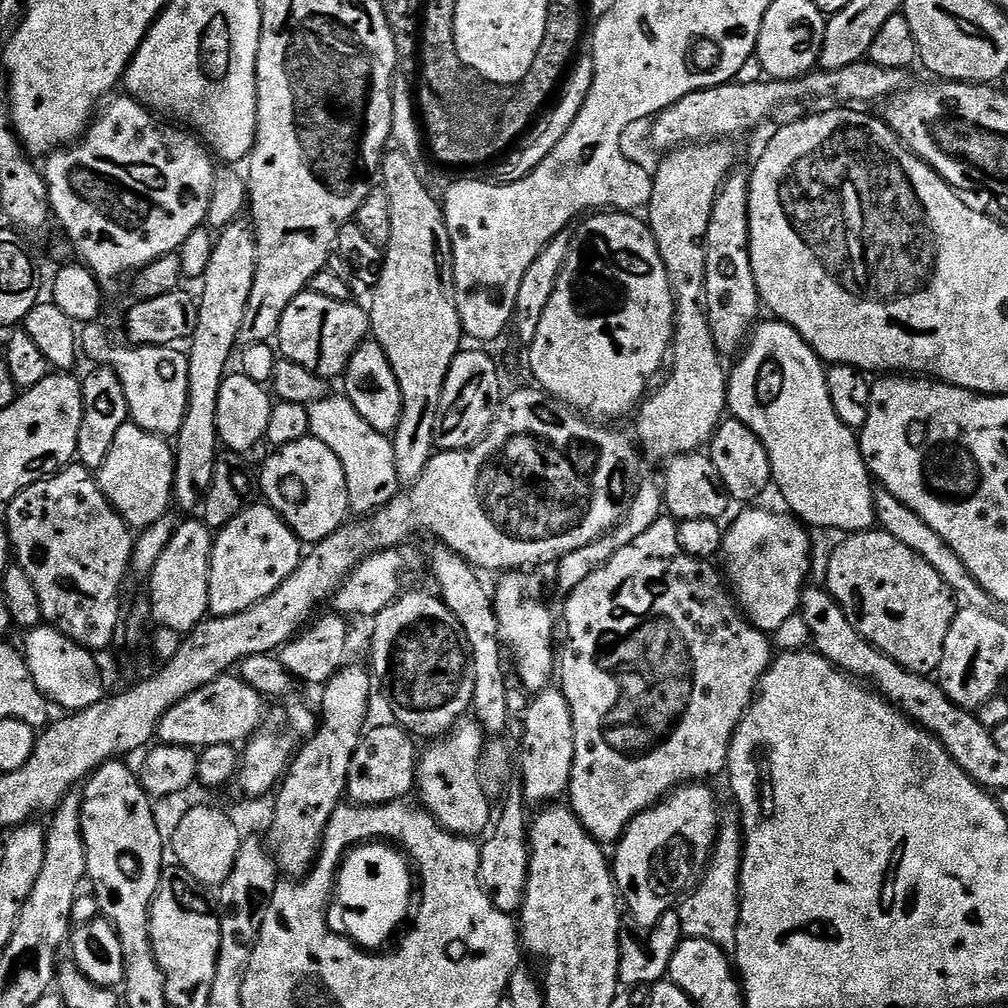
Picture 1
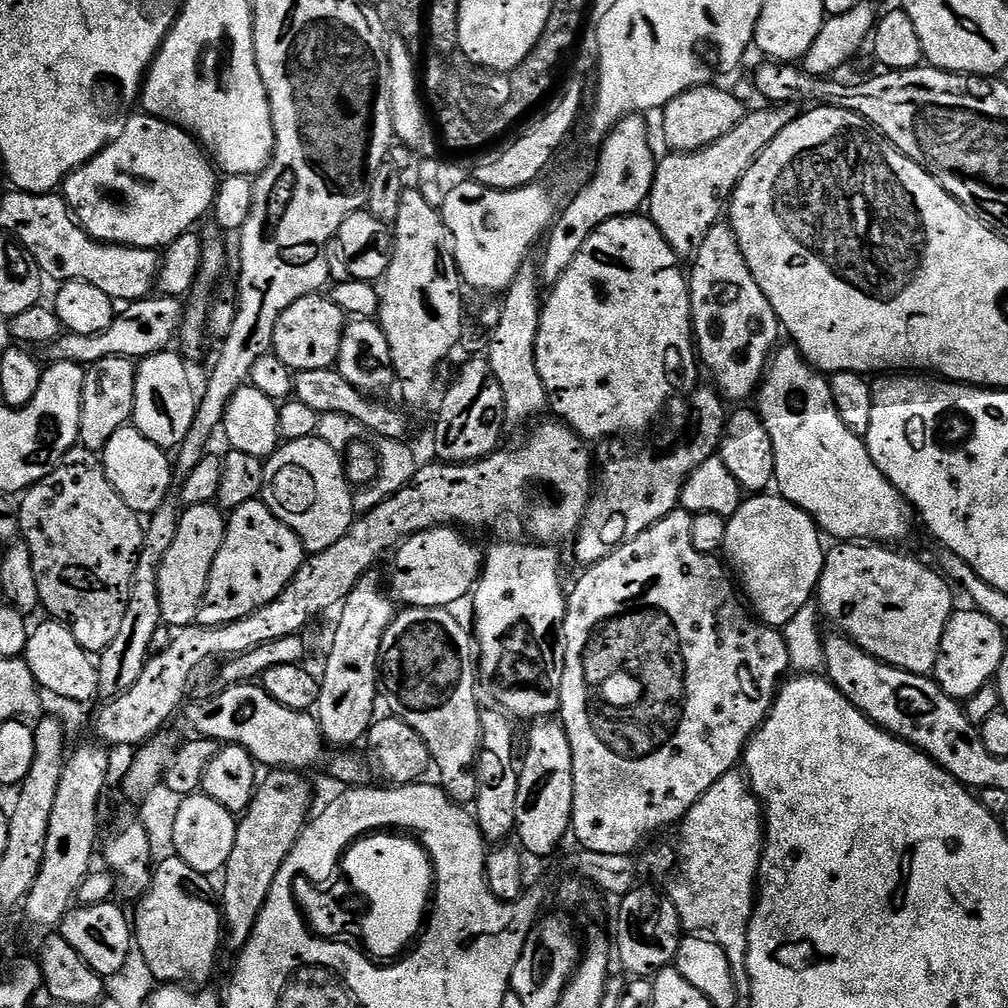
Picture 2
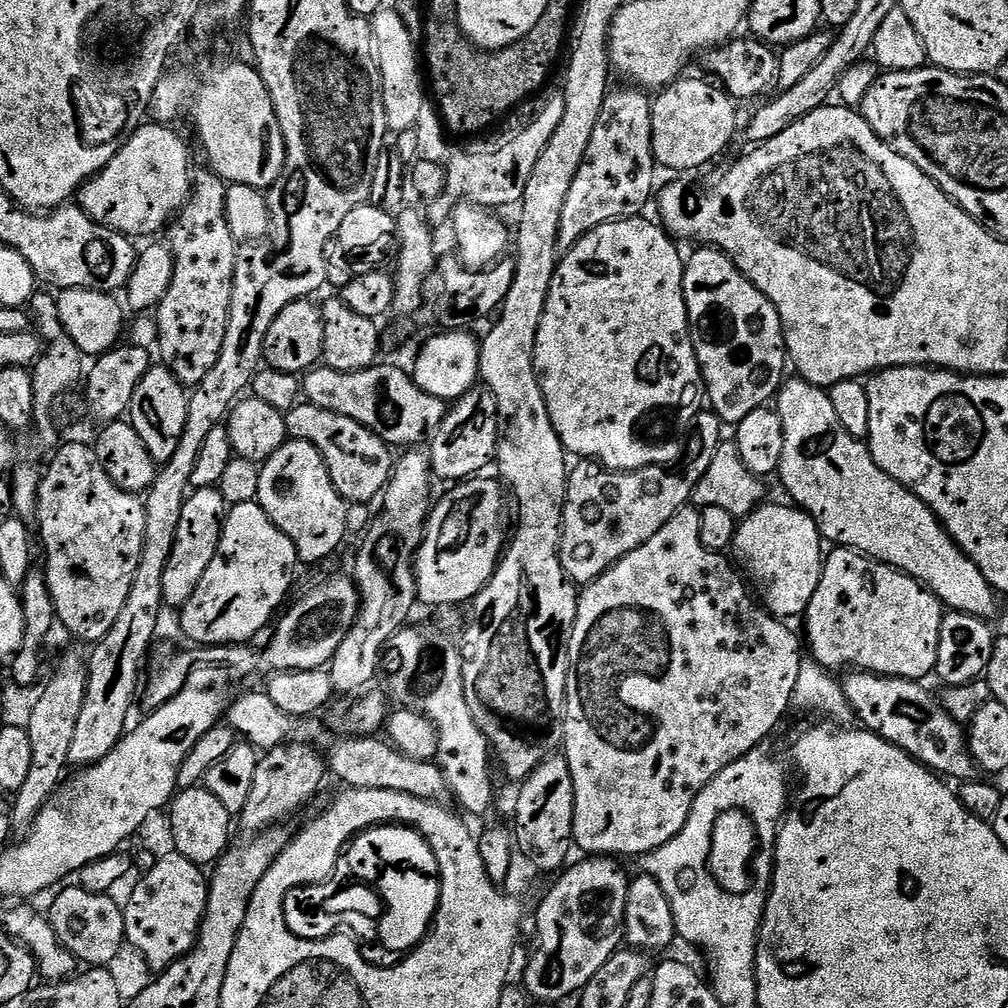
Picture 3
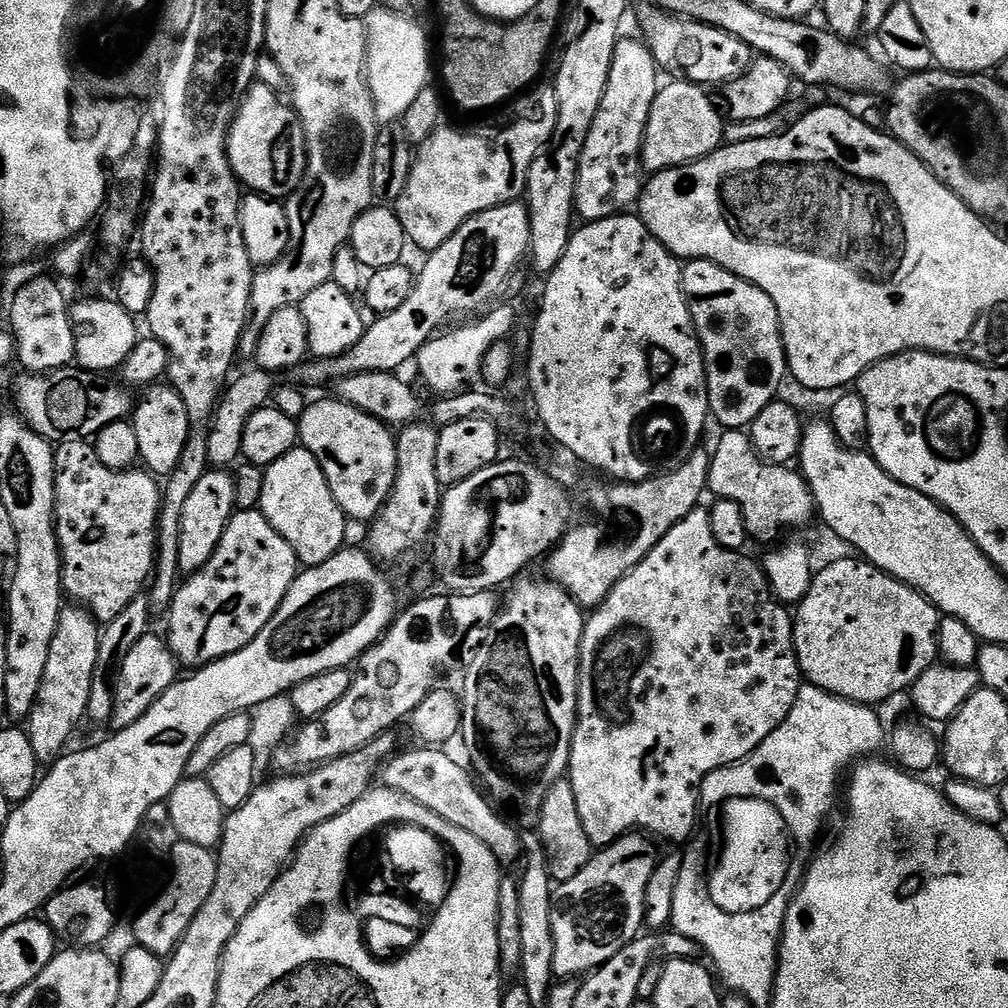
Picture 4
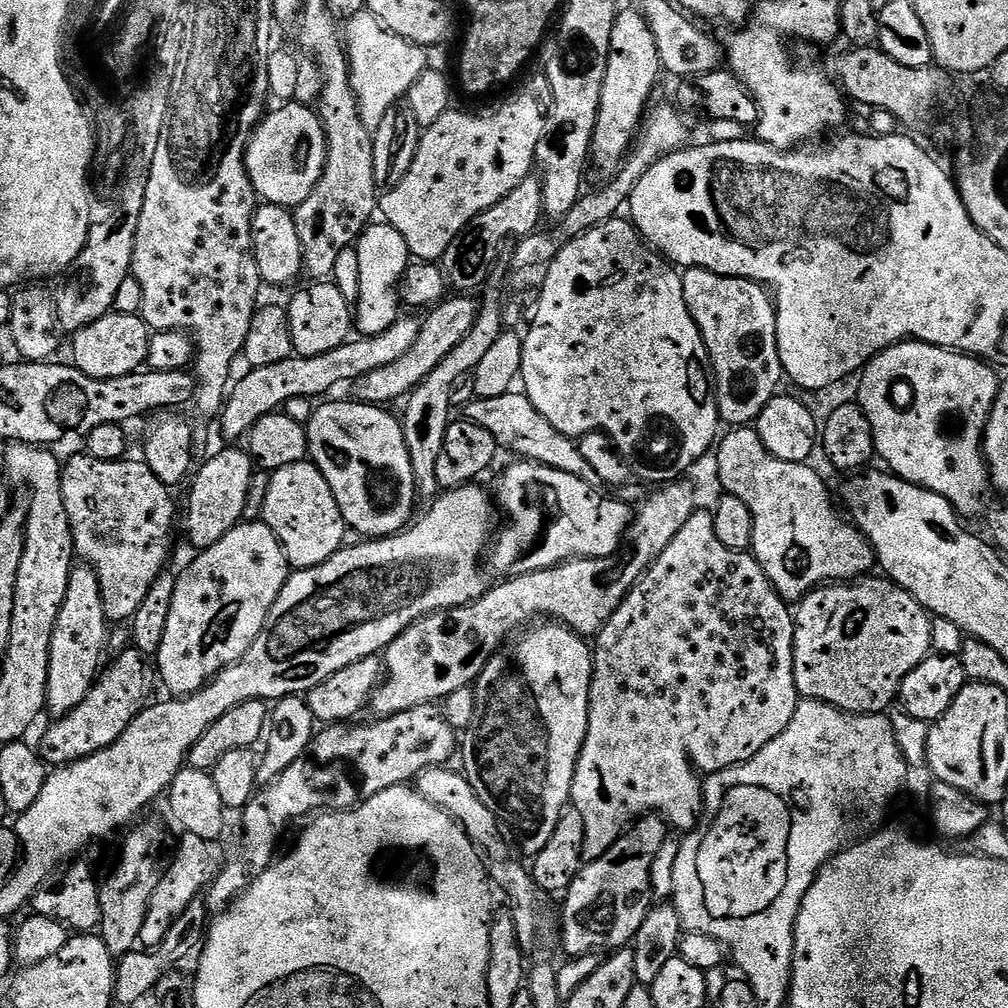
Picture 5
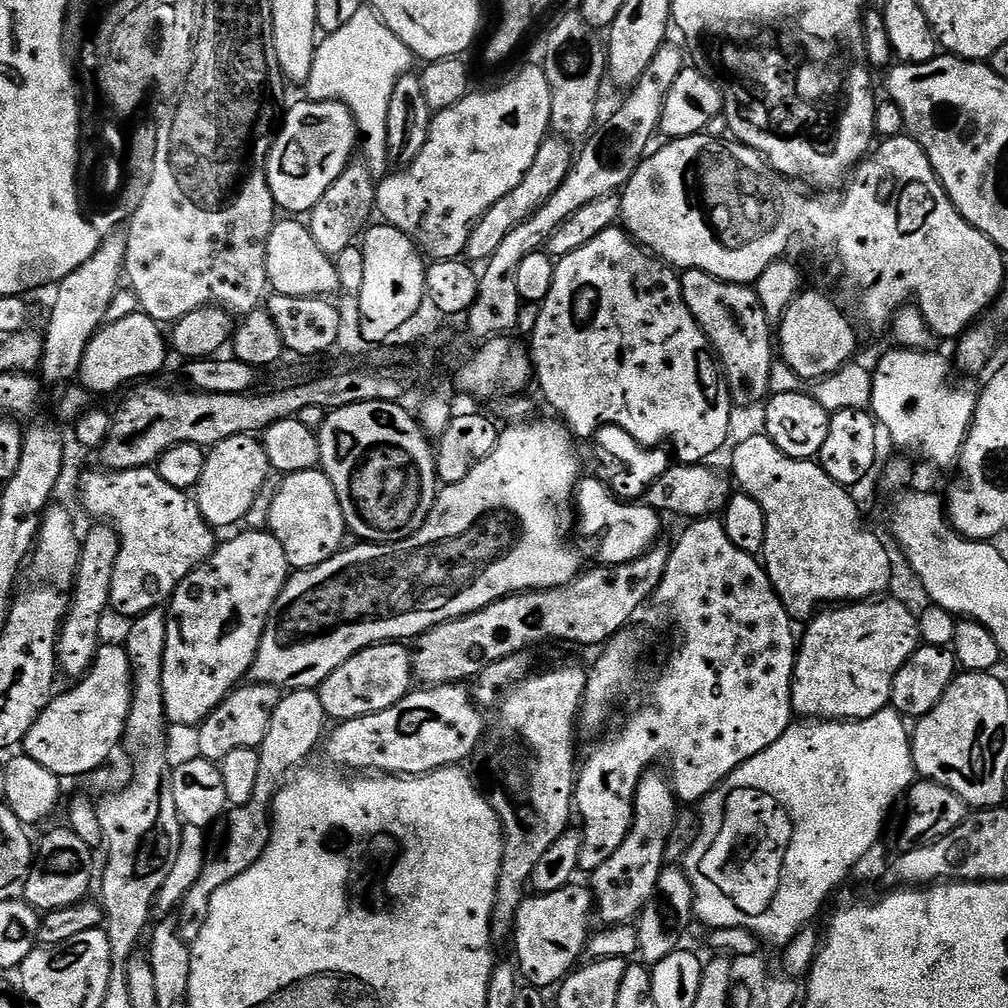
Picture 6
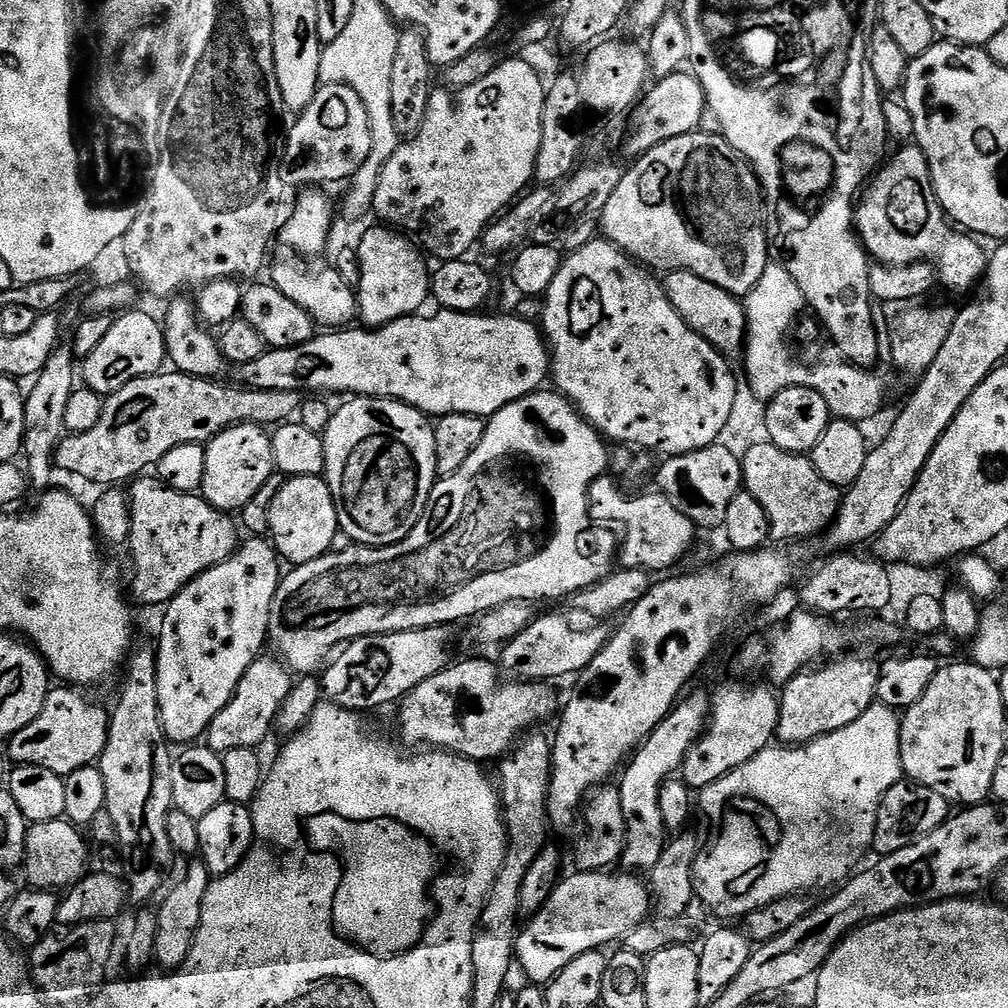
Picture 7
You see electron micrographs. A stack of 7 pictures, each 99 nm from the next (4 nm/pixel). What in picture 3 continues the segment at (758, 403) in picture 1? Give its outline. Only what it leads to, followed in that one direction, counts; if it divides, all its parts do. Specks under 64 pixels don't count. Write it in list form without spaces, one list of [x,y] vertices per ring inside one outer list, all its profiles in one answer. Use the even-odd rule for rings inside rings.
[[[799,378],[789,379],[774,407],[784,426],[778,480],[788,491],[787,499],[814,518],[829,545],[855,548],[914,577],[940,599],[945,609],[992,618],[998,599],[992,583],[953,542],[939,518],[910,489],[877,466],[867,443],[846,434],[846,426],[838,422],[834,402],[825,389]]]

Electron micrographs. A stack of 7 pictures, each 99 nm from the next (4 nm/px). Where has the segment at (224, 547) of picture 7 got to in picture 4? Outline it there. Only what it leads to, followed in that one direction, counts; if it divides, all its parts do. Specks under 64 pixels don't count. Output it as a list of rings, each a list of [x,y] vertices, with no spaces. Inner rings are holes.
[[[75,440],[74,442],[65,442],[55,449],[56,454],[56,537],[60,543],[60,566],[62,569],[62,579],[64,581],[64,591],[69,597],[73,596],[73,601],[79,602],[87,608],[97,621],[107,622],[118,618],[130,602],[134,602],[136,596],[145,591],[150,577],[154,572],[154,565],[157,560],[158,549],[158,525],[160,523],[160,506],[162,503],[162,488],[158,483],[157,477],[149,474],[147,471],[125,470],[115,472],[112,468],[107,468],[101,460],[97,460],[93,449],[88,440]]]

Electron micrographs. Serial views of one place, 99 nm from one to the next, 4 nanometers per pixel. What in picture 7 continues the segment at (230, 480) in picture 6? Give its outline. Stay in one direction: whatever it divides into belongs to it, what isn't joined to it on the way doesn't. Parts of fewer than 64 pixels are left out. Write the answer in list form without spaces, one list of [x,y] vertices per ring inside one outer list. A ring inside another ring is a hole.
[[[234,424],[232,427],[222,430],[207,442],[204,453],[206,454],[206,474],[200,492],[208,504],[220,512],[236,514],[239,508],[247,509],[250,498],[254,498],[254,494],[258,494],[258,490],[262,490],[266,478],[270,478],[274,474],[272,437],[259,424]]]

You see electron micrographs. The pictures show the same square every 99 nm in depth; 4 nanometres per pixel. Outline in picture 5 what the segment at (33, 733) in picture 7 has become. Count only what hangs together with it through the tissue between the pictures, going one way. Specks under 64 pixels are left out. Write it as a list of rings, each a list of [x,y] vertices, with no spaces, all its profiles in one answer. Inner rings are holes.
[[[129,646],[119,653],[112,665],[101,671],[90,694],[74,706],[67,716],[53,719],[38,743],[38,751],[48,766],[73,764],[106,746],[110,746],[130,726],[136,713],[145,707],[148,696],[148,664],[144,653]]]

